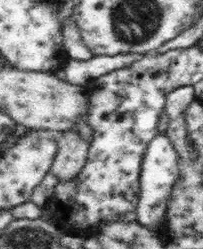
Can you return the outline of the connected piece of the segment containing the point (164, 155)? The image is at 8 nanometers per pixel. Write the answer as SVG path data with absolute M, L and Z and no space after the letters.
M157 133L156 137L150 143L147 143L144 157L140 163L141 189L136 208L139 224L153 233L161 231L163 228L162 221L164 221L164 215L166 215L170 193L178 177L180 177L180 169L178 168L176 150L170 144L170 140L168 140L168 136L165 133Z

